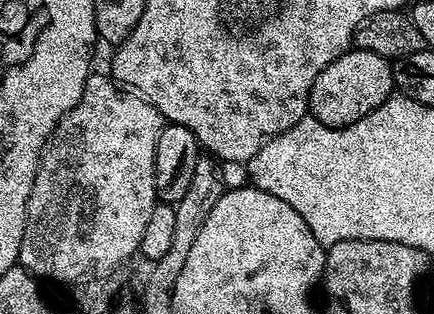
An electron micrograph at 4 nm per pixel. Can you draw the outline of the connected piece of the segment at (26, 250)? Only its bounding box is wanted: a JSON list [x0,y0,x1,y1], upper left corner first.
[17,75,163,282]

